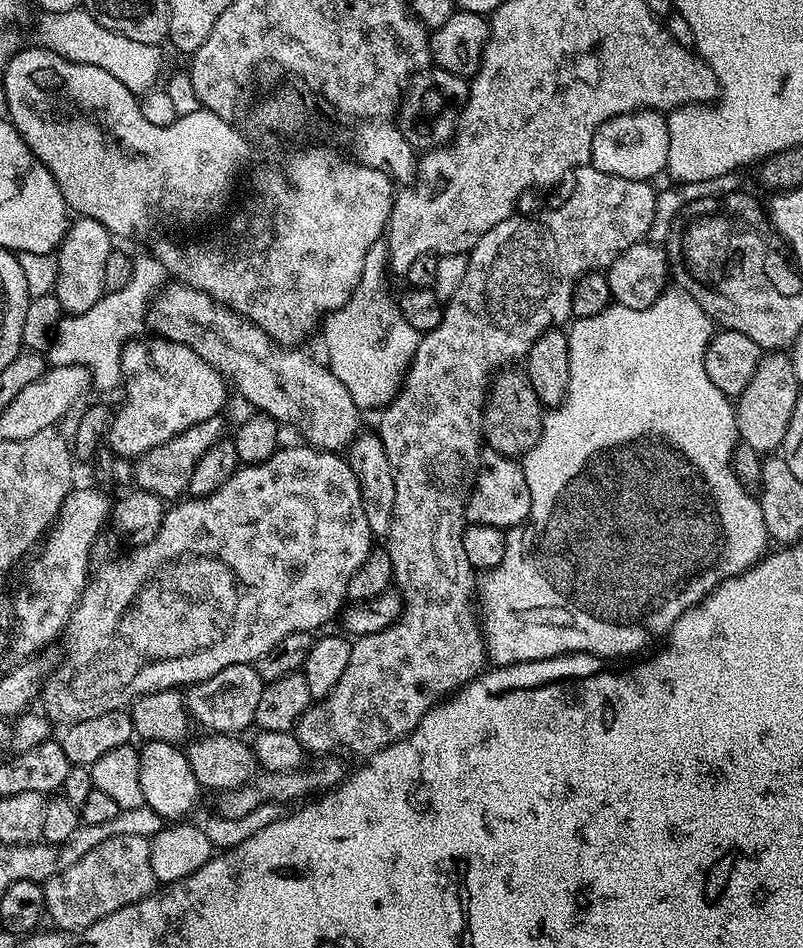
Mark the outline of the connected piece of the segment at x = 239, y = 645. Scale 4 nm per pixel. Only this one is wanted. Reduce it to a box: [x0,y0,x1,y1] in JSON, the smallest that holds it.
[42,446,374,722]

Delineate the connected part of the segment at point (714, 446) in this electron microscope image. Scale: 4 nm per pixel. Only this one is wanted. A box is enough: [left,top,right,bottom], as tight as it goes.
[482,296,765,665]

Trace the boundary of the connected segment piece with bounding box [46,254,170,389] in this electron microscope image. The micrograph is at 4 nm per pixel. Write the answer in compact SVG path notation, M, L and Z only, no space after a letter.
M148 254L145 260L137 259L132 278L122 290L105 291L104 296L90 310L77 316L65 315L58 326L58 334L46 353L46 360L53 368L80 364L92 373L92 383L98 389L112 388L121 383L120 356L130 341L137 339L145 330L148 319L148 305L152 297L164 287L170 273L161 260Z

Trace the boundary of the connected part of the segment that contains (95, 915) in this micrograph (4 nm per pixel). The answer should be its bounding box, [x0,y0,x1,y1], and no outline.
[44,834,158,932]

